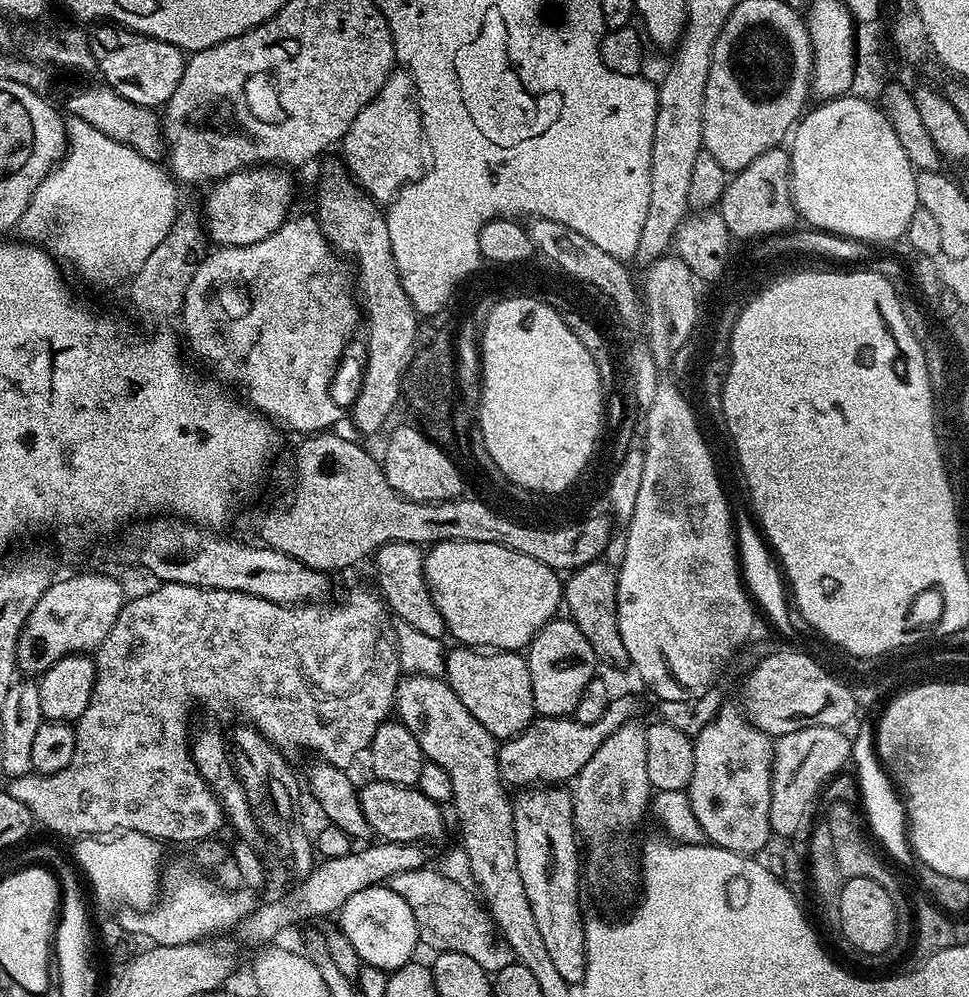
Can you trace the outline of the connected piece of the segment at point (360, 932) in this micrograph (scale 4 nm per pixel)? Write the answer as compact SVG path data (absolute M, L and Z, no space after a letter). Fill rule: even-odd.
M390 886L368 887L350 894L338 911L338 923L354 950L358 950L361 961L367 967L369 964L372 968L385 968L388 974L409 963L413 959L412 951L418 948L414 914L410 914L410 906Z

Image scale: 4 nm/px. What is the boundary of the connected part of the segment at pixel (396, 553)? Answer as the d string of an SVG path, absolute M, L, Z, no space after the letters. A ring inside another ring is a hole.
M400 540L383 544L374 553L377 584L375 587L385 605L394 613L396 620L414 626L414 630L419 630L422 634L440 638L445 635L446 629L442 614L438 610L438 606L434 606L434 598L430 594L424 577L424 558L425 553L417 545L404 544Z

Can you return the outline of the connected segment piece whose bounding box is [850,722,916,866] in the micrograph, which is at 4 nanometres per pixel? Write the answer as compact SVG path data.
M862 723L852 738L850 757L856 782L858 784L860 804L871 835L882 844L883 848L902 866L915 863L915 855L907 835L907 811L901 793L897 790L891 776L879 759L875 747L875 725Z

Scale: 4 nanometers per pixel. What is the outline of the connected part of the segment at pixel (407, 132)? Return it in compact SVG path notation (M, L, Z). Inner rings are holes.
M393 71L392 77L358 114L344 135L343 148L342 160L352 179L377 202L395 200L407 184L413 184L424 177L430 164L430 153L424 139L420 95L411 72Z

